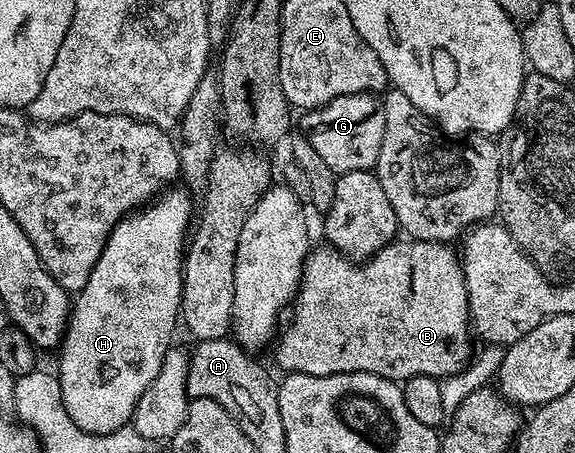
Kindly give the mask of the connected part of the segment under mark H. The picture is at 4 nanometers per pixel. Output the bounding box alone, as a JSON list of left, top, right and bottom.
[55,191,195,434]

